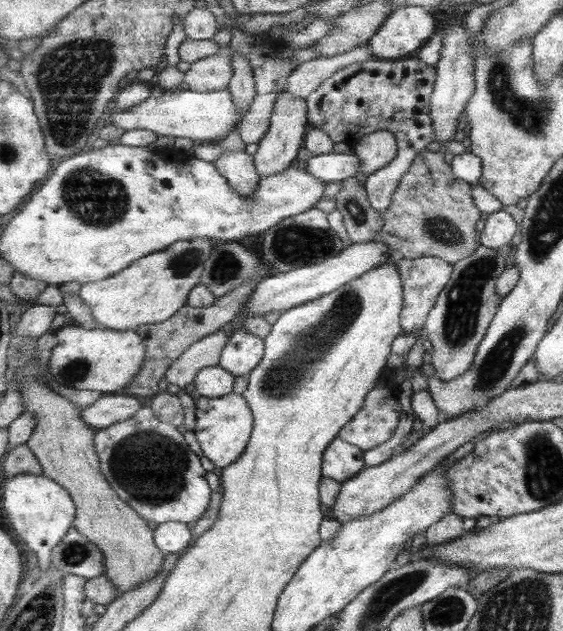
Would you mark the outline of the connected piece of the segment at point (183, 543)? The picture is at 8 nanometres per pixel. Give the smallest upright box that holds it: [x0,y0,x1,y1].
[155,522,196,553]

